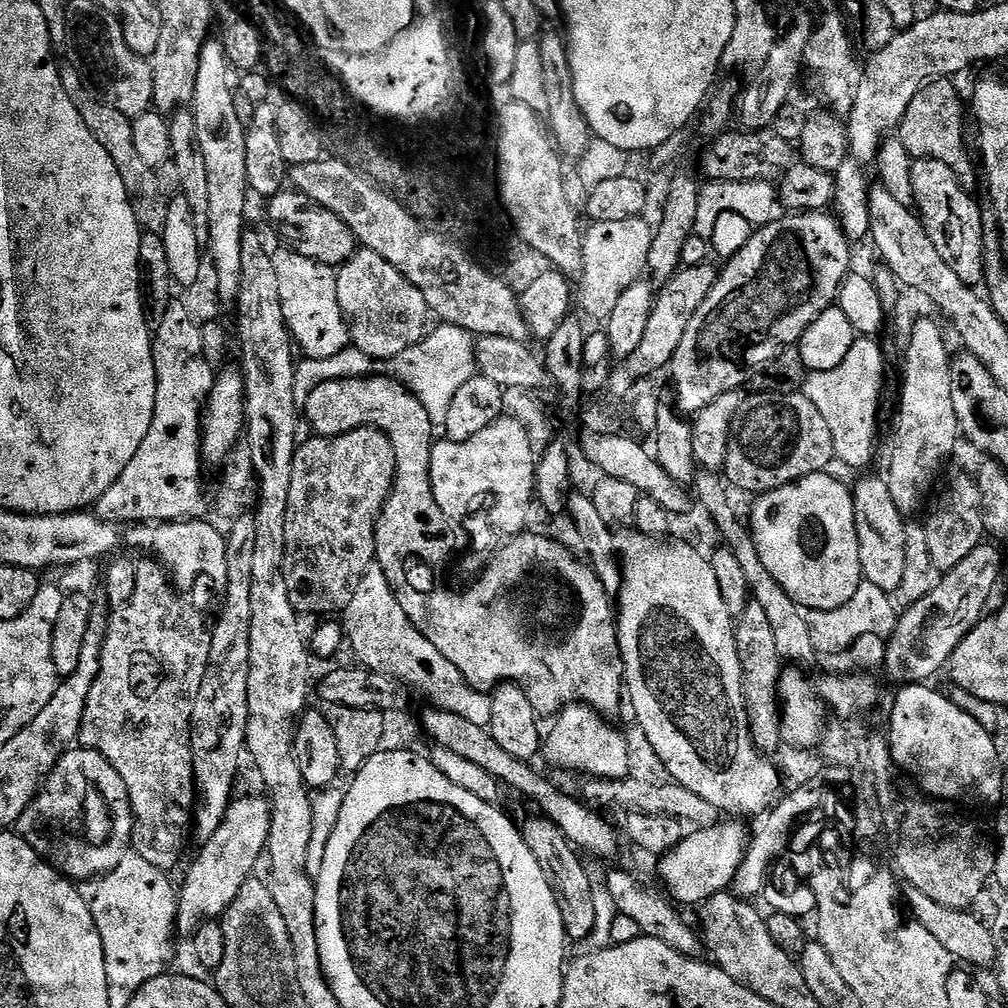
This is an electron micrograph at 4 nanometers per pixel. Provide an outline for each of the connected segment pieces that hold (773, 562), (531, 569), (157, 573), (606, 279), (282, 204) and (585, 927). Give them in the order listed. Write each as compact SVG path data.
M828 470L815 472L806 478L795 480L793 484L775 488L773 492L763 493L763 495L755 501L750 517L752 537L756 539L758 554L762 554L762 563L766 566L766 570L770 570L770 574L774 574L778 586L782 586L782 590L786 590L786 594L790 594L790 598L794 598L794 602L798 602L801 608L814 612L821 612L822 610L838 610L838 606L846 606L846 602L850 602L850 598L854 598L854 590L858 590L858 586L864 580L862 557L859 554L859 536L858 526L856 525L853 489L849 487L849 485L844 485L838 477L831 476L830 473L831 471Z
M373 374L370 376L355 376L354 378L346 378L345 380L331 380L330 382L322 382L318 386L314 386L314 390L306 398L306 402L302 405L302 416L312 423L312 432L318 436L341 436L343 432L350 430L358 430L359 428L376 428L379 432L385 432L387 436L392 437L392 445L394 446L394 454L396 455L396 481L392 487L392 492L388 495L388 501L384 503L384 508L380 512L380 520L376 524L376 559L375 563L380 565L380 569L386 574L386 578L390 582L390 586L394 590L394 594L398 598L398 602L402 606L402 610L406 610L406 618L410 618L410 622L416 627L420 633L430 642L434 642L434 646L438 646L438 650L442 654L442 658L450 658L450 662L454 662L454 666L458 666L458 670L466 678L468 684L481 690L492 690L497 685L504 684L508 681L519 686L525 694L528 695L530 702L536 708L537 713L552 712L559 713L565 705L575 704L577 701L584 701L587 695L600 695L602 691L608 689L619 689L624 679L624 660L620 656L620 643L618 642L618 634L616 633L617 609L614 607L613 597L608 595L607 590L602 586L602 582L596 579L596 571L592 569L583 559L575 560L572 552L568 548L563 548L556 540L551 540L548 536L539 536L533 530L525 530L520 533L511 546L507 547L507 551L502 551L502 557L499 561L494 562L494 566L490 566L490 570L480 572L477 584L469 586L465 592L460 592L455 596L448 588L432 588L432 583L438 578L437 568L440 562L446 562L453 559L452 540L448 535L454 528L453 521L448 519L447 514L438 506L438 502L434 498L434 490L430 482L430 454L434 443L434 425L430 422L430 414L426 414L426 406L422 406L422 402L418 402L418 398L413 392L408 391L406 385L401 384L399 380L392 379L391 376L383 374Z
M152 558L144 559L146 560L141 559L136 565L134 598L130 598L130 602L126 602L126 606L115 609L108 617L108 633L102 646L98 678L94 678L94 686L90 686L90 698L86 698L86 714L82 714L79 743L83 747L102 754L102 758L106 758L110 762L110 766L114 766L114 770L118 770L122 782L126 784L134 817L132 848L142 858L146 858L146 862L150 862L150 866L172 870L172 867L183 858L184 847L188 844L188 836L190 840L194 832L194 809L198 803L198 793L196 791L196 775L192 765L192 711L194 710L194 702L198 698L198 690L202 686L202 678L206 674L210 662L212 634L209 621L204 621L205 613L199 607L189 603L176 590L164 565Z
M637 218L626 222L596 222L592 229L583 233L584 238L584 270L578 277L580 283L580 304L588 312L596 312L601 308L604 314L614 310L618 298L637 280L645 275L648 267L648 255L652 245L653 229L644 219Z
M283 190L267 201L267 219L280 231L287 247L320 264L341 266L358 251L356 235L329 208L323 208L295 190Z
M547 818L539 819L522 824L524 841L552 883L552 892L562 914L565 937L569 941L584 940L596 928L596 896L592 893L592 880L580 861L581 853L564 837L564 831Z

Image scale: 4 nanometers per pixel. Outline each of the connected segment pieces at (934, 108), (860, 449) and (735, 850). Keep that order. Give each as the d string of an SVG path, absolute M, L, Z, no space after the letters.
M945 78L935 80L932 84L925 86L921 92L914 94L914 102L910 102L910 110L906 110L906 114L902 118L898 129L898 138L902 142L902 146L906 146L906 150L911 156L918 160L937 160L938 162L946 162L946 166L950 166L950 170L956 172L956 177L960 179L960 183L965 188L975 189L976 172L978 176L978 168L972 165L972 156L968 153L968 140L964 137L964 112L966 116L966 104L960 101L960 92L955 88L951 79Z
M871 339L857 342L846 354L842 366L825 372L808 372L802 389L806 398L818 406L834 438L835 459L848 468L864 468L876 452L876 419L880 416L880 391L884 388L884 352Z
M721 822L715 824L712 828L697 828L689 831L678 846L674 846L669 852L659 857L660 880L665 884L667 895L671 897L677 905L693 904L699 906L704 901L710 899L714 894L727 892L733 887L733 880L738 874L738 868L742 865L744 856L747 854L750 843L750 832L743 828L740 822Z

